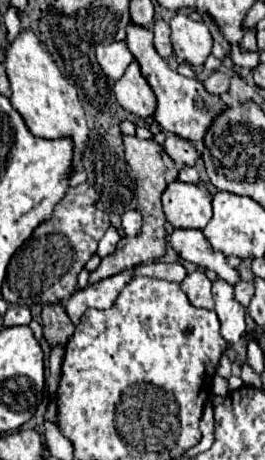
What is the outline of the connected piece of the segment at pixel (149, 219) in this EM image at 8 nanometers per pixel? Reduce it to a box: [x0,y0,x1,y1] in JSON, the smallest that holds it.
[88,134,178,284]

